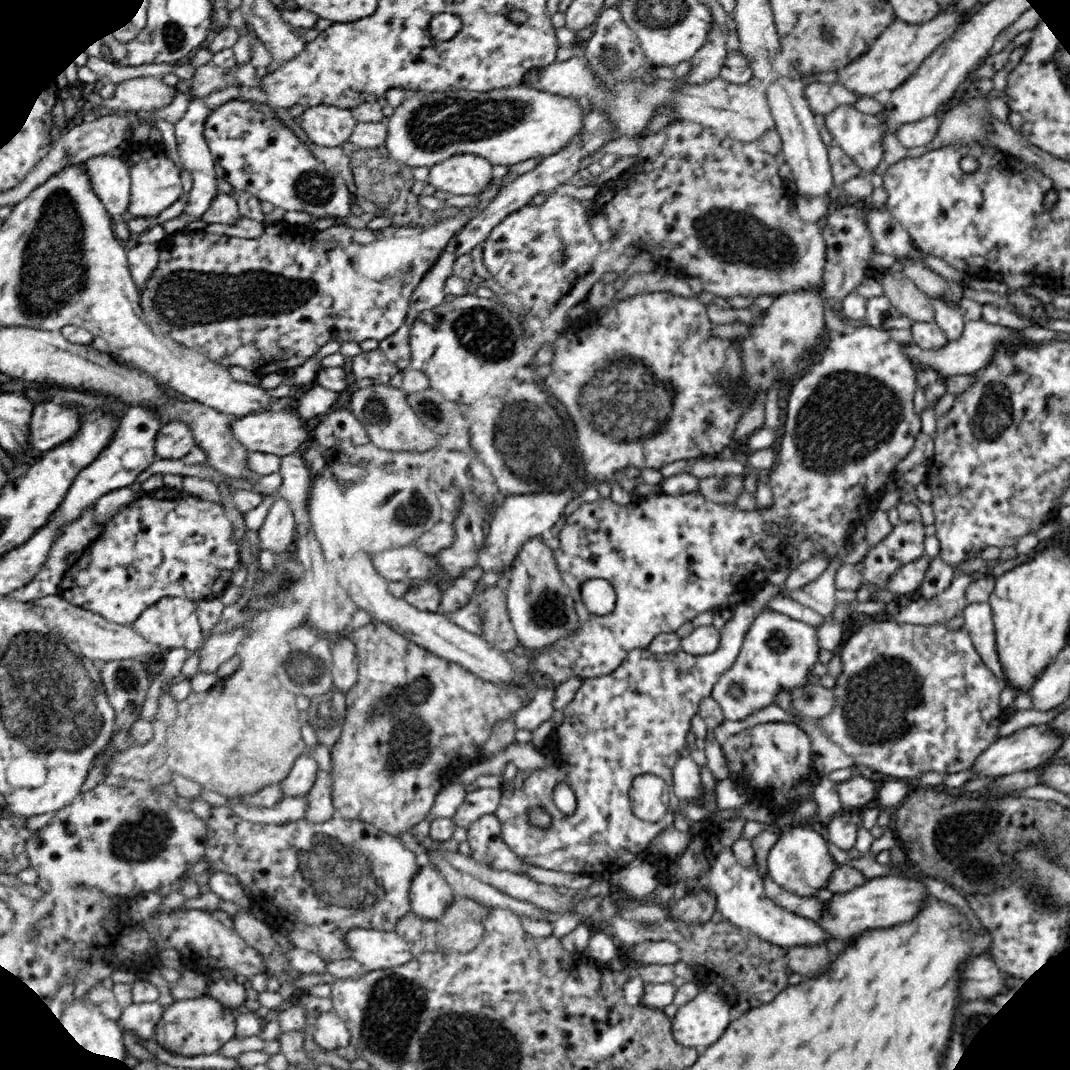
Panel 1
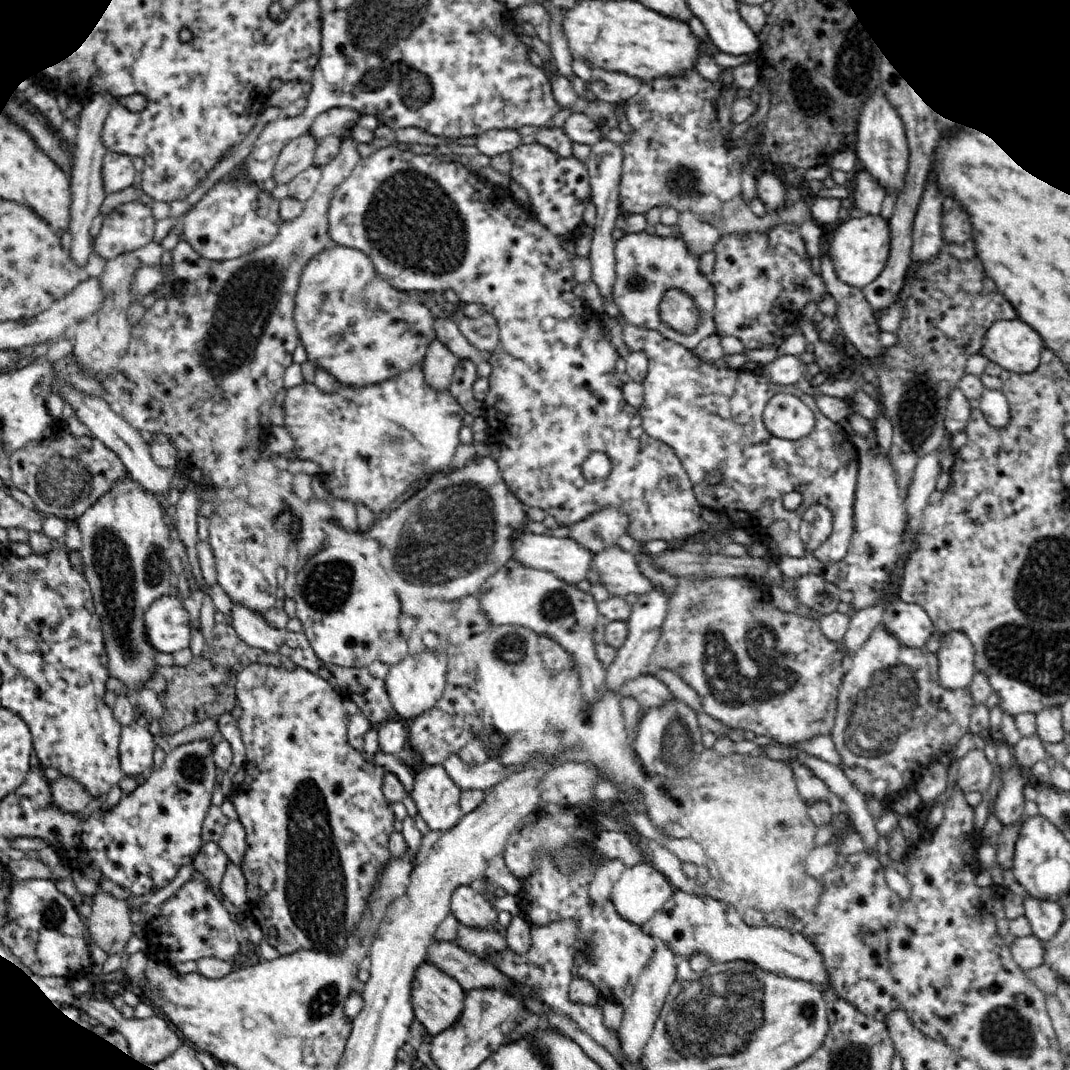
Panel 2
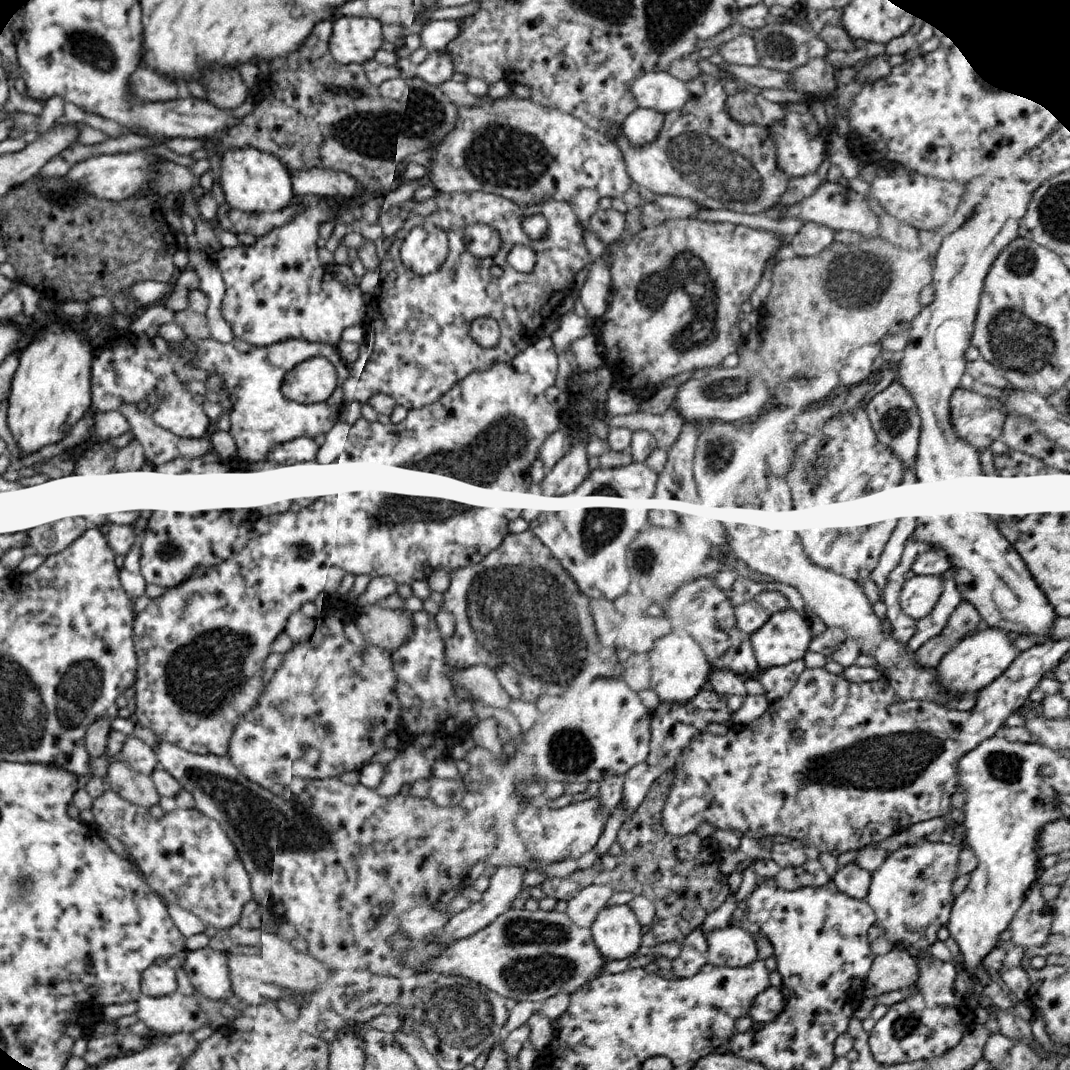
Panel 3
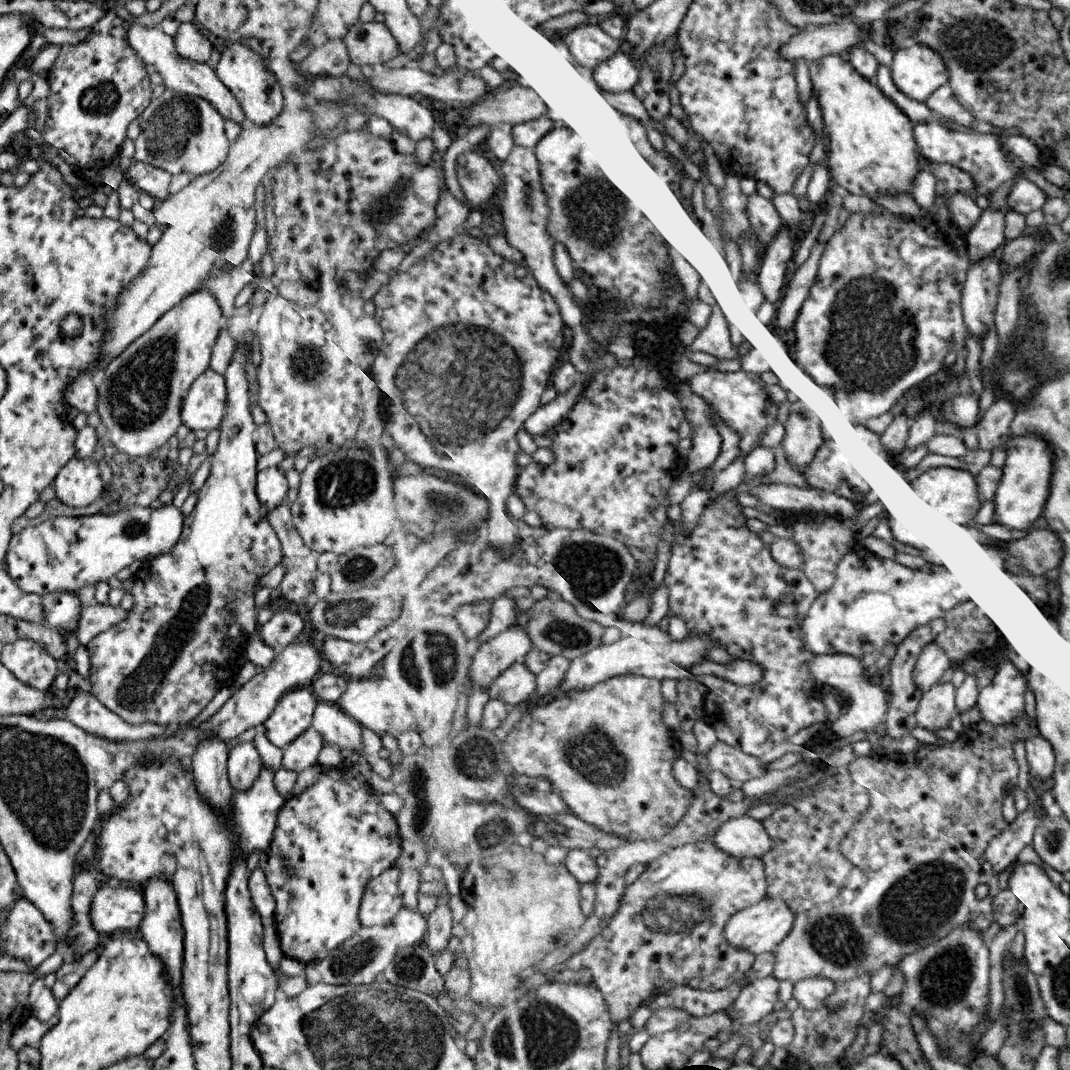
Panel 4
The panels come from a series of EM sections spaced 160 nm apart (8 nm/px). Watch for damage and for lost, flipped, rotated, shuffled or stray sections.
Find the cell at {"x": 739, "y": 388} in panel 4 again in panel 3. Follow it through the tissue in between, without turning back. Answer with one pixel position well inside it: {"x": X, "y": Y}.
{"x": 261, "y": 416}

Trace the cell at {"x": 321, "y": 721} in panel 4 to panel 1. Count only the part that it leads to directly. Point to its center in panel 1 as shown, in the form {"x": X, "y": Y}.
{"x": 276, "y": 534}

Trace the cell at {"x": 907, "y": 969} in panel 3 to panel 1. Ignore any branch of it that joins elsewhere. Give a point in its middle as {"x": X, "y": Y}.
{"x": 150, "y": 93}

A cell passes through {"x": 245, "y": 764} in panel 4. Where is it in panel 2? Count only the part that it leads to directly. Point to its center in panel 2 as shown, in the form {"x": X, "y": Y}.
{"x": 469, "y": 909}

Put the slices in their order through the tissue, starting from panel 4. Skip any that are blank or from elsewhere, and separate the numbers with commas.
4, 1, 2, 3

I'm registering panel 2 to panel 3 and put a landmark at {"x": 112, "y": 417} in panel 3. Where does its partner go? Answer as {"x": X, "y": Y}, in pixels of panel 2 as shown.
{"x": 636, "y": 111}

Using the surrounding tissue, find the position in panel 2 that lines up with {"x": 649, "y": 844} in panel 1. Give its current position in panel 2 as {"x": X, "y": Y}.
{"x": 839, "y": 408}

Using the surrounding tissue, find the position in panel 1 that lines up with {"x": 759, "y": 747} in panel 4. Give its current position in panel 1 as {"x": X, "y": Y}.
{"x": 507, "y": 832}

